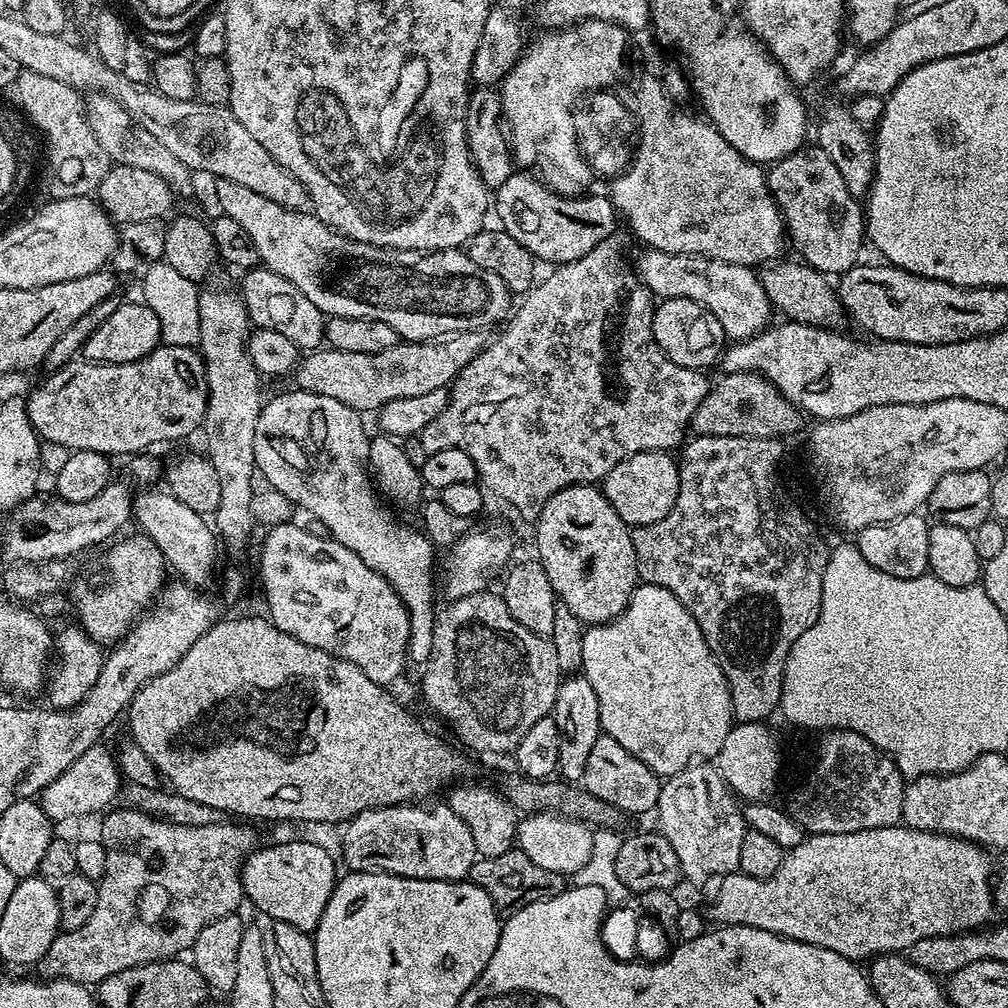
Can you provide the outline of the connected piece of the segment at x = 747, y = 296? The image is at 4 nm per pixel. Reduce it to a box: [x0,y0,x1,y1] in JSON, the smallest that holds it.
[634,250,774,341]

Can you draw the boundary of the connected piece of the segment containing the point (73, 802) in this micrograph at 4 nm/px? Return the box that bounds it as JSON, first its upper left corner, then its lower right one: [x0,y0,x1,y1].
[38,742,122,822]

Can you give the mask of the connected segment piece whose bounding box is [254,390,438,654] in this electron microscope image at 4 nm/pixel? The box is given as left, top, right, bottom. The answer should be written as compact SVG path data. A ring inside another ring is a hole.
M291 390L276 396L260 409L258 426L254 430L254 458L257 473L269 489L280 491L292 506L301 504L333 540L337 540L346 550L358 556L370 568L386 578L386 582L398 594L406 606L412 637L408 647L414 653L427 654L432 648L432 626L434 607L432 603L438 596L438 576L432 571L436 568L437 549L423 531L415 532L400 520L392 517L393 509L378 495L370 479L368 466L368 441L370 432L364 429L361 413L350 406L338 402L338 398L326 398L322 394Z

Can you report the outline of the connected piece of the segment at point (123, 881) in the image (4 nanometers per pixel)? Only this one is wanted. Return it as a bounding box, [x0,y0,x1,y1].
[38,807,257,986]

